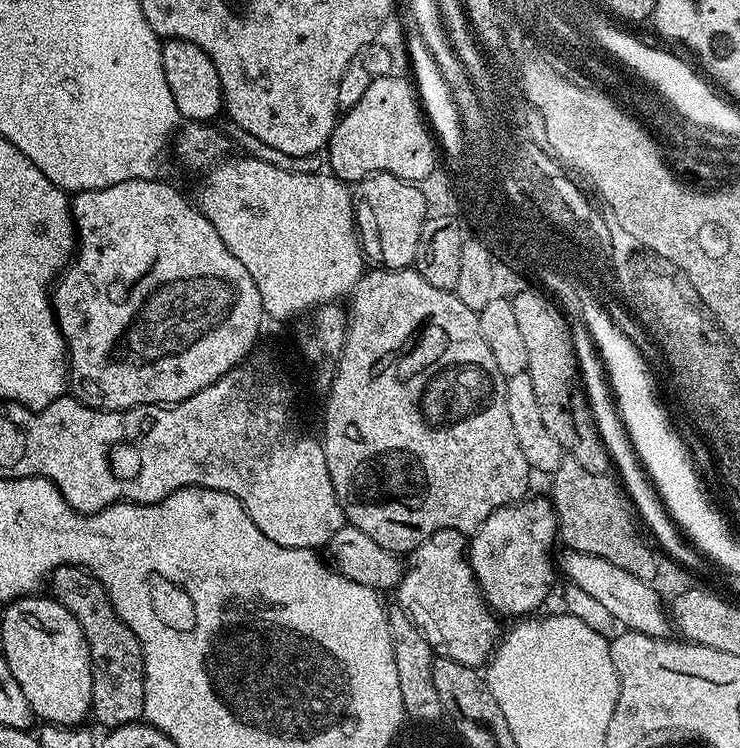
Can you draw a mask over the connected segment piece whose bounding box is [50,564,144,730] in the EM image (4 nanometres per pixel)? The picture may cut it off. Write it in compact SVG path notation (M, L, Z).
M63 564L55 568L50 577L51 584L52 599L74 614L88 643L92 663L91 719L96 719L104 730L137 723L144 714L144 659L142 646L138 638L134 638L134 630L118 618L102 582L79 564Z

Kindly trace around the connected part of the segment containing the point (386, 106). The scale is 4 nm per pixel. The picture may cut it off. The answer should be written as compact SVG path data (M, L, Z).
M381 74L370 82L366 94L358 98L354 107L347 109L337 119L336 129L328 139L326 153L331 175L345 182L359 182L373 172L389 172L403 180L421 182L438 168L438 144L426 123L426 117L417 97L417 90L411 79L403 80L397 74Z

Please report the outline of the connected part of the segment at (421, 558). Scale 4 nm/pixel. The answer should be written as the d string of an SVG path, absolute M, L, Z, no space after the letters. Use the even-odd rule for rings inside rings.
M443 528L428 540L423 540L407 557L404 576L400 579L400 585L394 589L395 596L395 603L403 608L412 617L413 622L422 629L424 637L430 642L433 653L437 657L462 662L462 666L470 666L474 669L489 663L501 632L496 625L497 617L484 601L484 595L476 584L476 575L472 573L472 566L468 562L465 533L453 528Z

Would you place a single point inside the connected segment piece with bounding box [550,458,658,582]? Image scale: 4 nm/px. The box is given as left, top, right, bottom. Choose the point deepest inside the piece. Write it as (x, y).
(593, 515)

